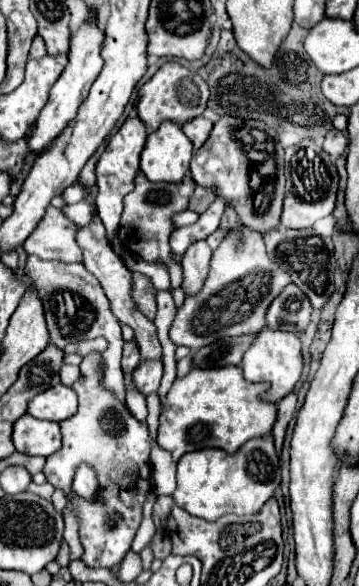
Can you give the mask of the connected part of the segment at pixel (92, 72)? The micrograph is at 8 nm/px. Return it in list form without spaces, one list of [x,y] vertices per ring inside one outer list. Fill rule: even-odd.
[[[88,18],[80,30],[76,34],[72,34],[70,40],[70,54],[68,54],[68,66],[64,68],[62,76],[58,78],[58,82],[52,86],[50,90],[50,98],[46,102],[46,106],[42,108],[30,136],[26,138],[26,144],[30,148],[30,152],[34,154],[42,154],[50,148],[50,144],[64,132],[66,124],[76,116],[78,106],[86,100],[88,90],[92,86],[92,82],[98,78],[100,70],[102,70],[102,58],[100,58],[100,50],[102,50],[102,40],[104,40],[104,32],[98,28],[98,24]]]

